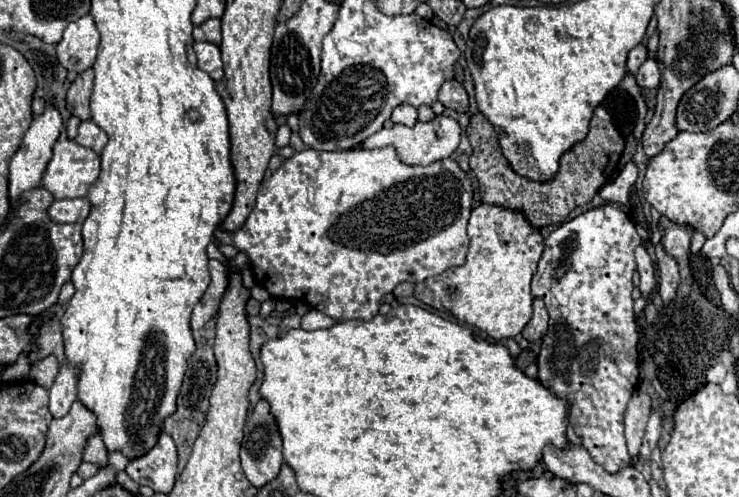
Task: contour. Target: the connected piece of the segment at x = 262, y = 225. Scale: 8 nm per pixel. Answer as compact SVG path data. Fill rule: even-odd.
M384 147L384 149L348 149L348 151L318 151L318 149L304 149L300 153L294 153L290 159L286 159L276 173L262 181L260 191L258 191L258 199L256 199L256 207L252 209L252 213L248 215L246 223L236 229L236 231L224 231L222 225L216 227L214 239L218 245L232 245L236 247L240 253L244 251L250 259L252 271L254 271L254 279L256 283L266 289L274 299L298 299L298 301L306 301L310 307L326 313L328 317L336 319L336 321L344 321L344 319L372 319L374 315L378 315L379 307L382 299L402 281L424 281L428 277L440 275L442 271L456 267L456 265L464 265L466 261L466 251L468 251L468 237L466 237L466 225L468 225L468 217L470 217L470 209L472 209L472 183L468 179L468 175L458 167L458 163L454 159L442 159L436 161L432 165L426 167L418 167L418 165L406 165L398 159L394 147Z

